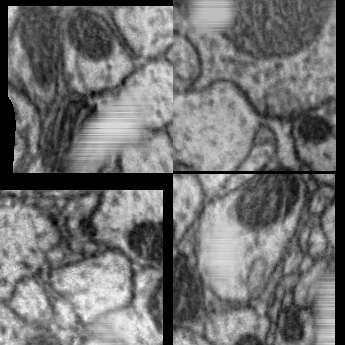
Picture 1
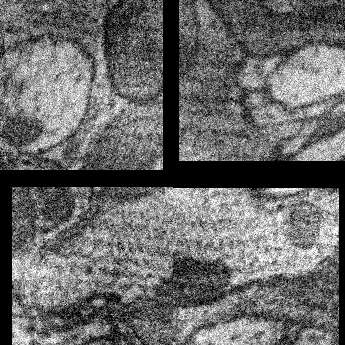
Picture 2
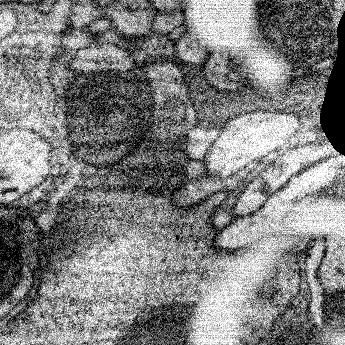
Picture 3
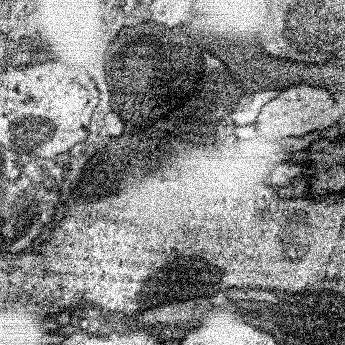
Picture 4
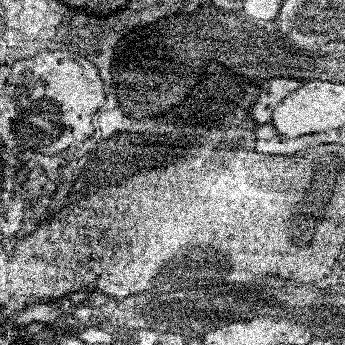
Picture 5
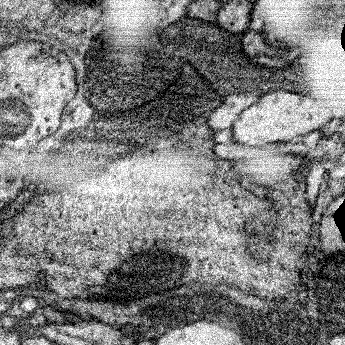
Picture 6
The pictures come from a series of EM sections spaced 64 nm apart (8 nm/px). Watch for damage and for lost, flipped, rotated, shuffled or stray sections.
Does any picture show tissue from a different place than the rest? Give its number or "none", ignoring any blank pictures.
1

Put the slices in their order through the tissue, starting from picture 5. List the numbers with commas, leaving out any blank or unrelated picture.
5, 6, 4, 2, 3

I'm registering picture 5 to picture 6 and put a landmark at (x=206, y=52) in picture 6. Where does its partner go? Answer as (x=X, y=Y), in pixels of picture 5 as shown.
(x=228, y=44)

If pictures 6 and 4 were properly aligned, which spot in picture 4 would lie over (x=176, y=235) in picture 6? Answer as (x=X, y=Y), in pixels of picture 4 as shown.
(x=218, y=239)

